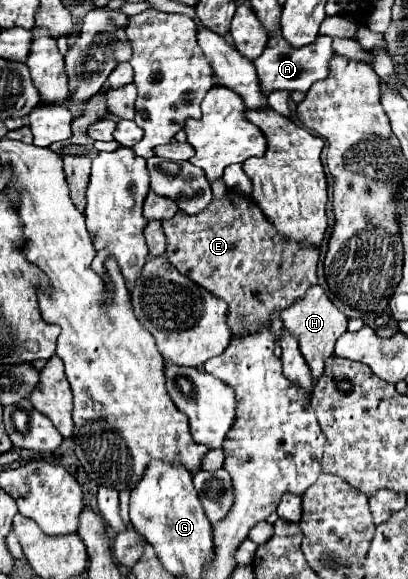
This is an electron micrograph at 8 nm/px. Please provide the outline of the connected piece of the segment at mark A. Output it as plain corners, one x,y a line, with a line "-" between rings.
277,32
269,40
267,48
263,50
263,54
253,64
257,68
257,76
261,80
263,94
269,94
271,90
287,90
287,92
299,90
299,92
307,92
313,82
327,78
327,74
329,74
329,60
333,56
335,54
331,50
331,40
327,36
319,36
313,44
309,44
309,48
293,48
289,42
285,42
281,32

